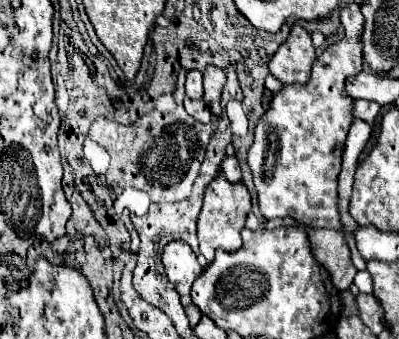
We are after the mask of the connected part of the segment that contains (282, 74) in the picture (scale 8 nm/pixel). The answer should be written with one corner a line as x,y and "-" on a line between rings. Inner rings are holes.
294,24
288,40
276,50
268,66
282,84
308,84
314,58
310,34
300,24

